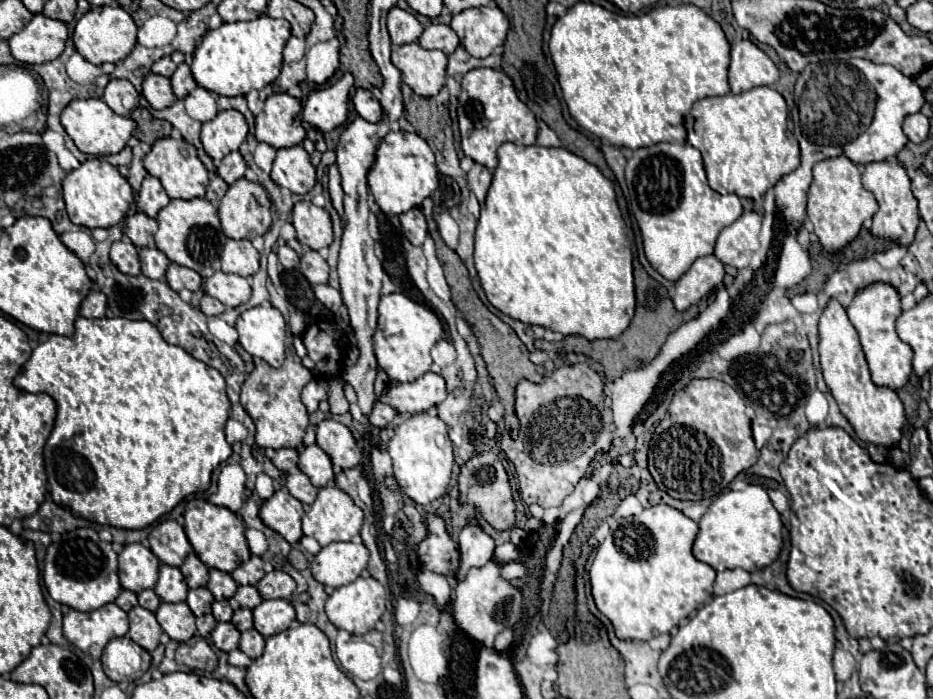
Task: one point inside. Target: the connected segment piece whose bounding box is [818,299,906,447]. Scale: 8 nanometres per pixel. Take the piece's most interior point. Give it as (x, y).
(877, 415)

